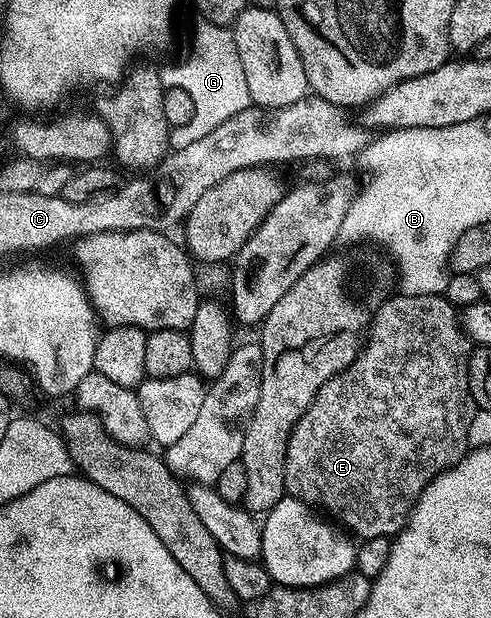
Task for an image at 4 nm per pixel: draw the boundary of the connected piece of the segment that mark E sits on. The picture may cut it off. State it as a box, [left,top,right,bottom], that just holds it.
[285,293,475,540]

